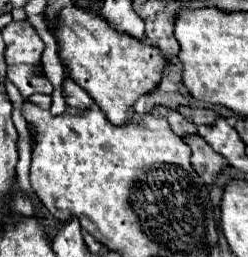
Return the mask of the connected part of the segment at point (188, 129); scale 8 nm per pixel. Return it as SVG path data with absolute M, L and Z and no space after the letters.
M157 107L157 115L159 117L165 117L173 129L175 135L179 137L185 137L185 135L195 135L197 133L197 125L193 125L191 121L187 121L181 113L173 111L173 109L167 109L167 107Z

